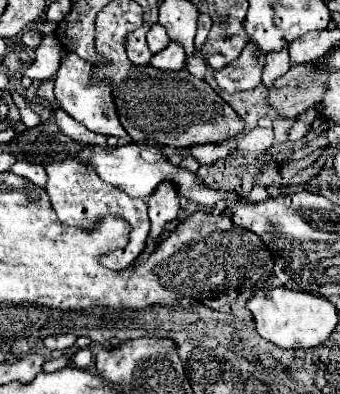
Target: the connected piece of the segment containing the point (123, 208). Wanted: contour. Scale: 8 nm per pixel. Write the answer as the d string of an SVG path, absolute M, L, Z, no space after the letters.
M75 159L57 161L57 163L51 163L51 165L45 165L45 169L47 169L47 177L49 177L45 189L47 189L47 195L51 197L53 209L55 209L61 223L75 225L75 227L81 227L81 229L93 229L103 217L113 215L113 217L125 219L131 225L129 243L119 251L103 255L103 259L101 259L103 265L113 269L113 271L121 271L121 269L129 267L137 259L137 255L145 249L145 241L147 241L147 235L149 235L147 198L133 199L133 197L125 195L121 189L103 183L99 179L99 175L95 175L95 171L91 171L91 167L87 167L85 163L75 163Z

